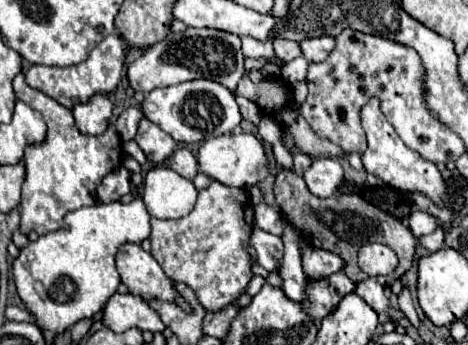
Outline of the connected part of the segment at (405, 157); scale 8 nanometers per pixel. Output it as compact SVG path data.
M372 97L360 111L360 119L362 119L362 127L366 131L366 139L368 139L368 149L362 153L362 163L364 169L376 177L380 177L386 185L396 187L404 193L424 193L428 195L436 205L448 205L450 197L448 197L448 187L444 183L444 179L440 177L440 171L434 163L422 159L416 151L408 149L402 139L396 135L394 127L386 121L386 117L380 111L380 101L378 97Z

